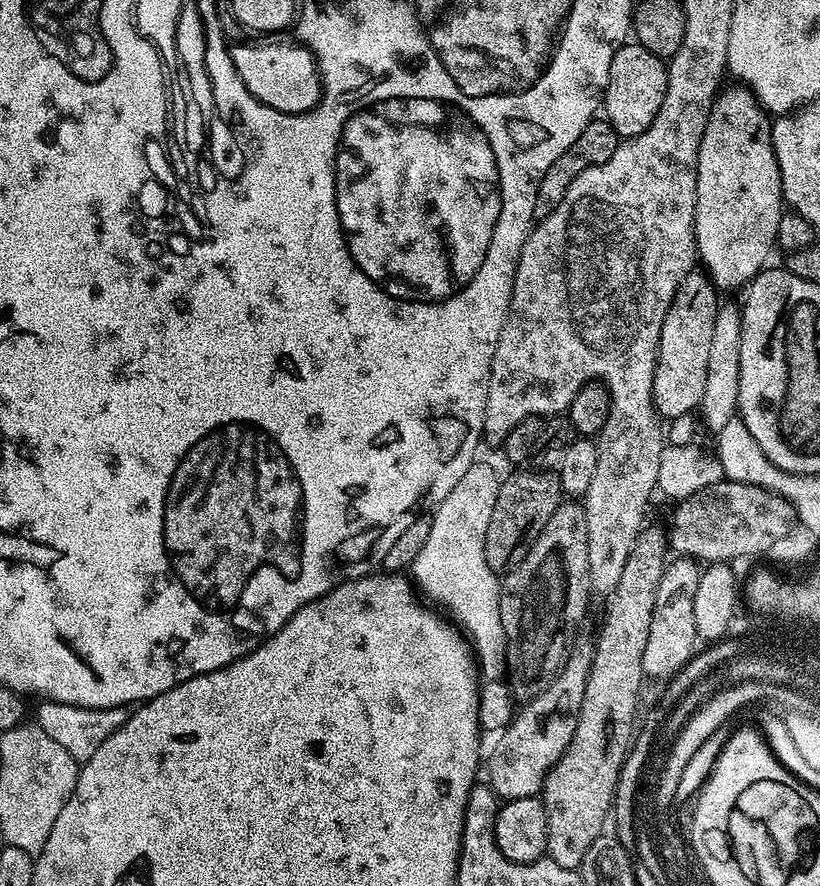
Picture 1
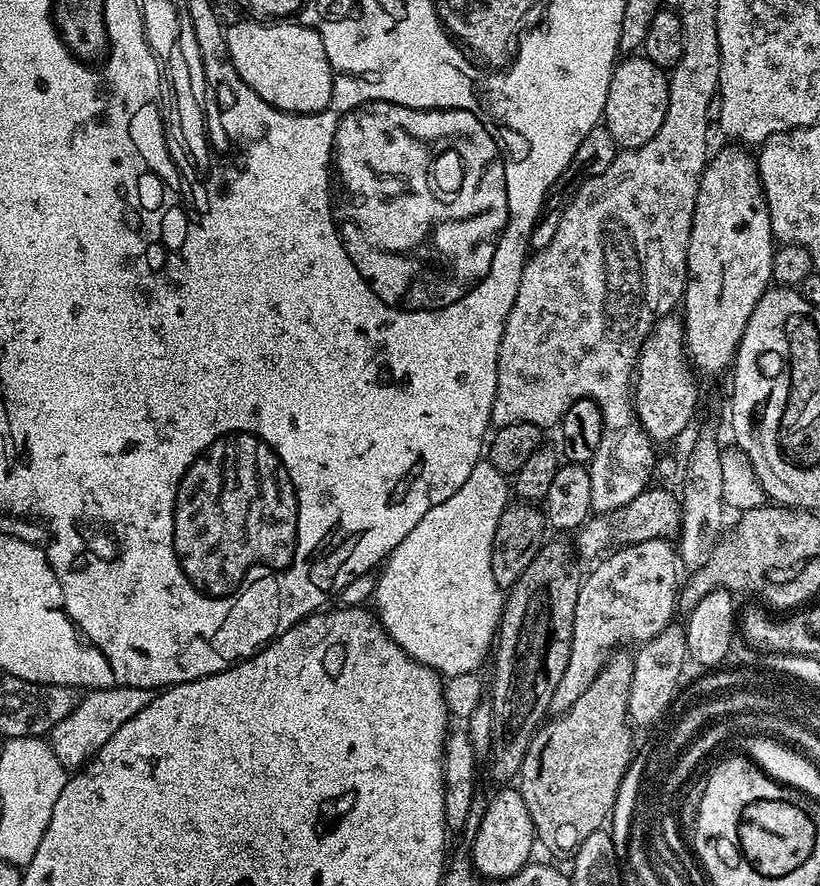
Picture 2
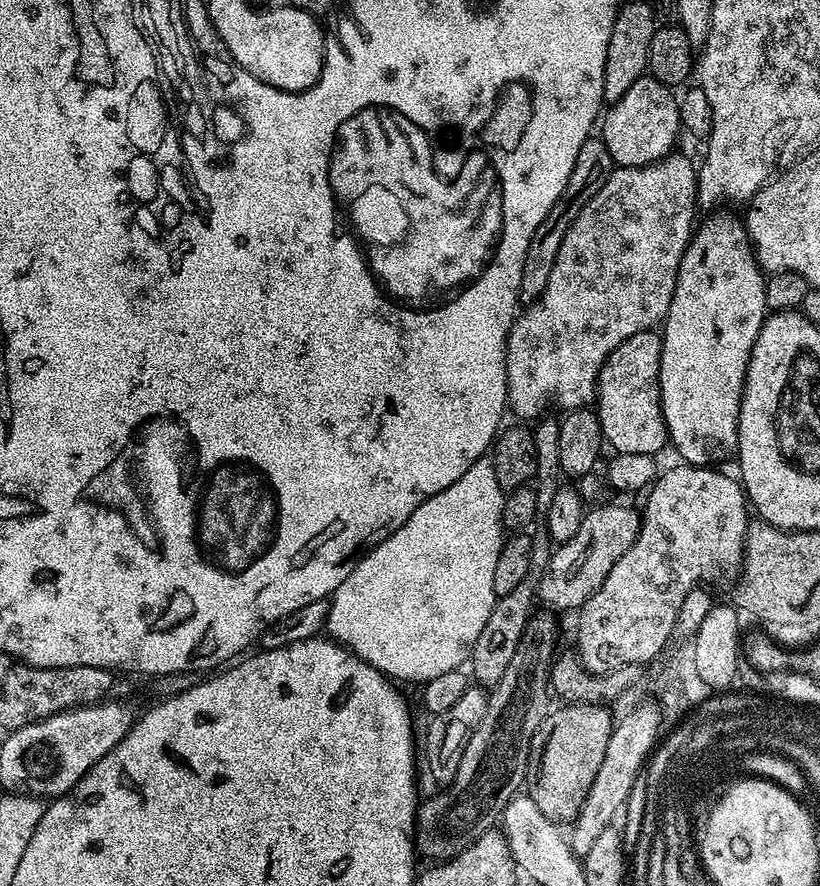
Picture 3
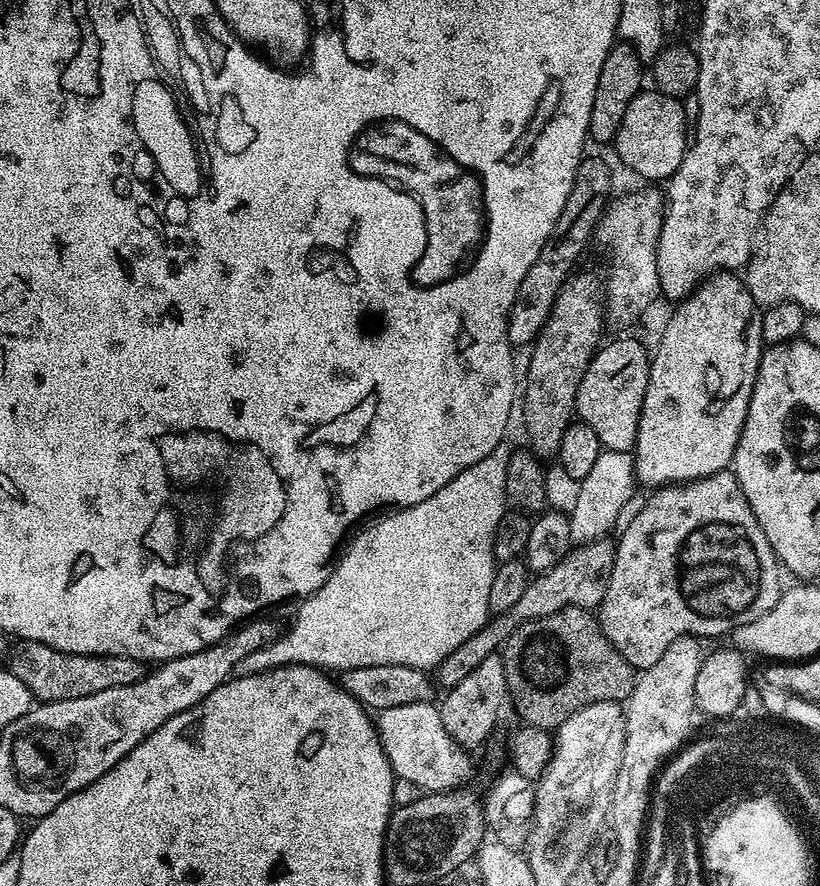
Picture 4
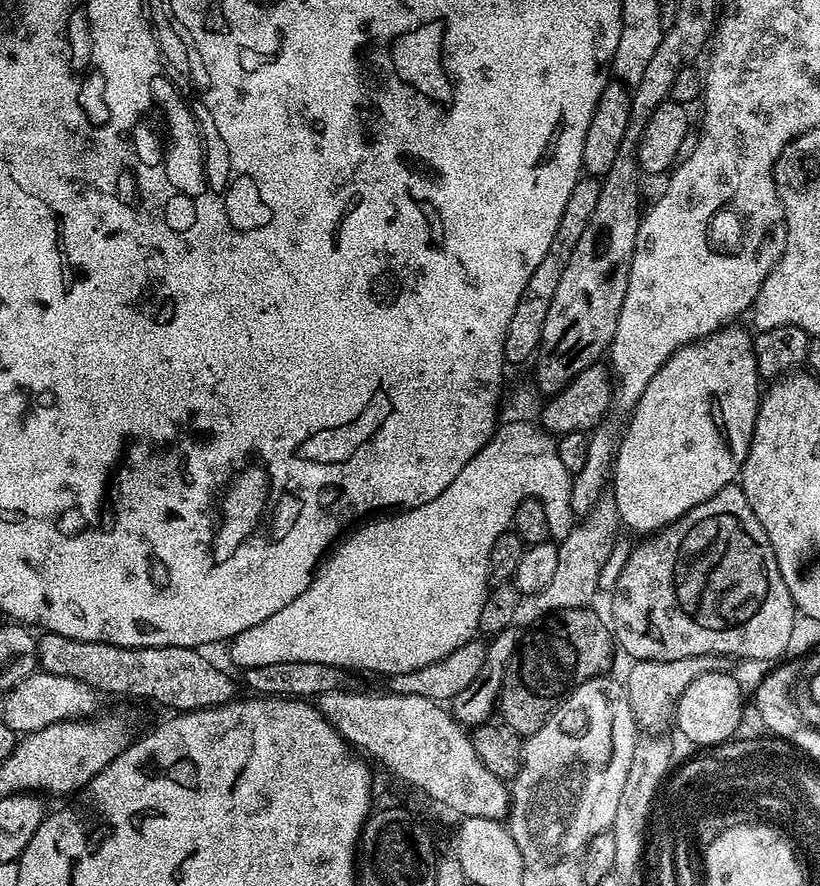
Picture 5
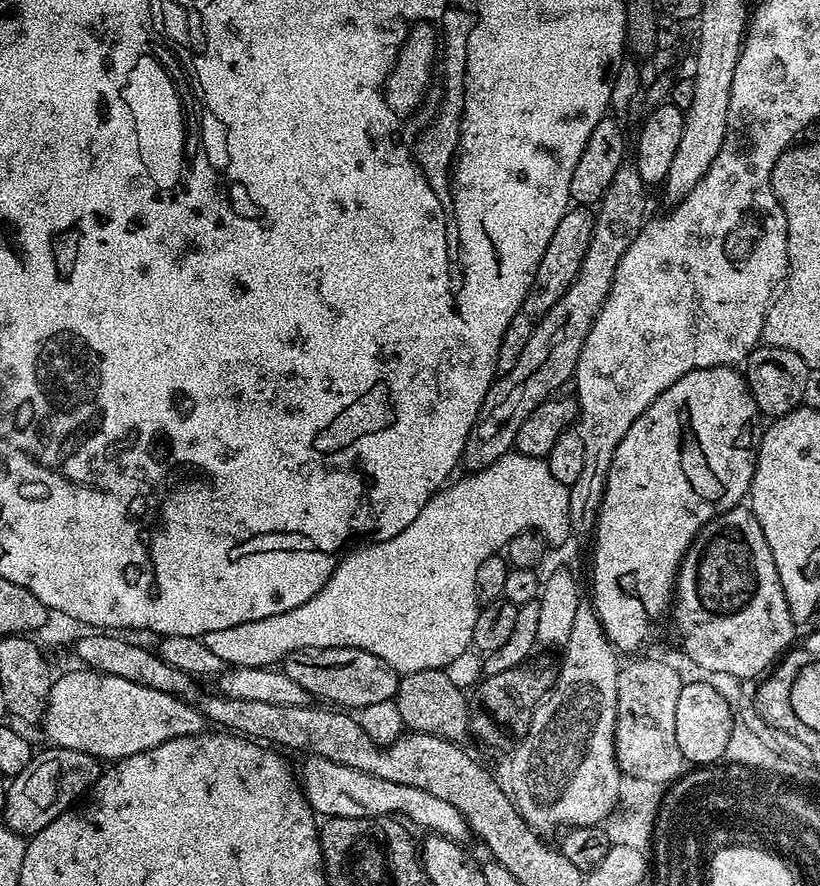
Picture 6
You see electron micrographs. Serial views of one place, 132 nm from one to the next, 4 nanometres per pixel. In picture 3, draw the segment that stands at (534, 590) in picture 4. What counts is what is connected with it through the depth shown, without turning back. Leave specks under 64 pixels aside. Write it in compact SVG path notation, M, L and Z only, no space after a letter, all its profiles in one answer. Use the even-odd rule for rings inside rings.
M604 504L601 508L585 511L582 526L578 526L578 534L570 538L565 544L559 545L553 551L549 560L548 570L537 586L536 595L539 603L545 609L564 612L567 608L579 610L606 582L606 574L614 570L614 562L630 550L640 532L641 513L627 508L624 504Z

